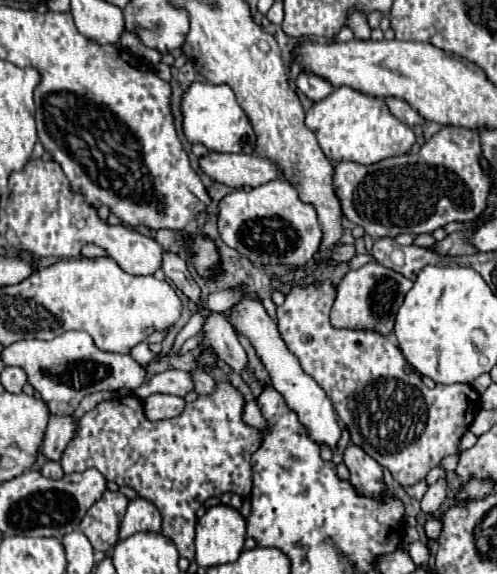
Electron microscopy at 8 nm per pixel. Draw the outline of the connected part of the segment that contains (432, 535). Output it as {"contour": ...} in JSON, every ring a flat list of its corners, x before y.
{"contour":[[430,517,426,523,424,523,424,533,426,533,426,539,428,541,436,541,440,537,440,529,444,527,442,519,440,517]]}

